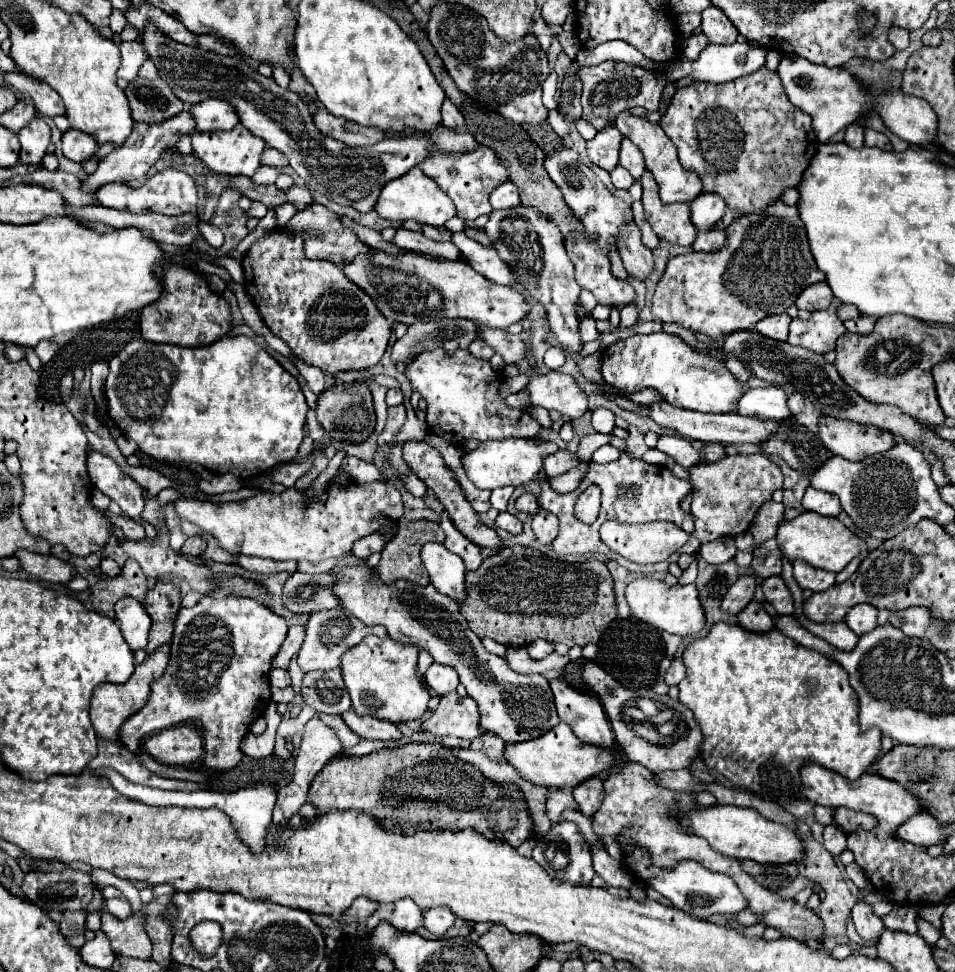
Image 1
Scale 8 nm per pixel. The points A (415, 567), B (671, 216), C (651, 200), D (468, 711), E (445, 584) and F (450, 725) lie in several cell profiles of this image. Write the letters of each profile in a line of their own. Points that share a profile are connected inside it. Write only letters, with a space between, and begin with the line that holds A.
A
B C
D F
E

